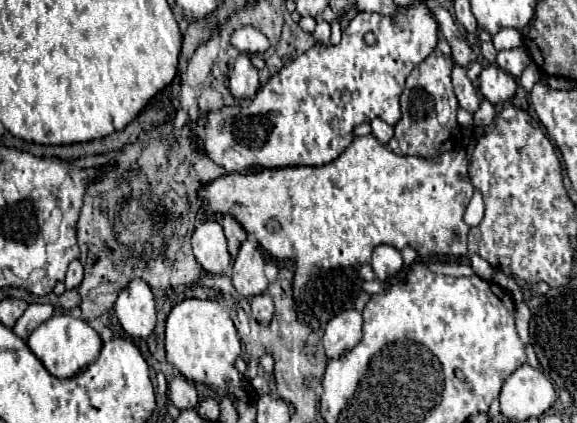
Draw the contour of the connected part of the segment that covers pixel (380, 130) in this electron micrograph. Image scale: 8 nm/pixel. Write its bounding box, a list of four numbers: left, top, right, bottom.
[371,118,393,144]

